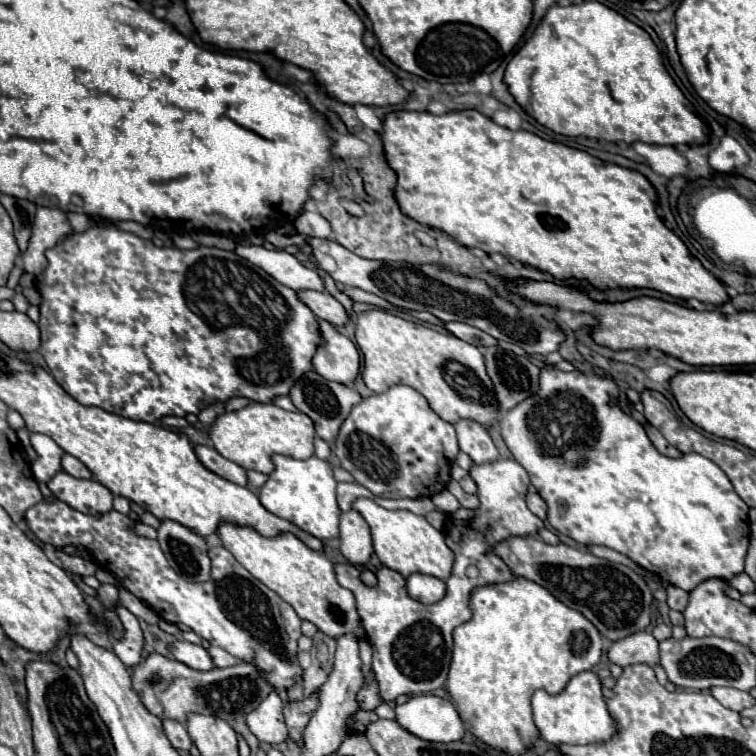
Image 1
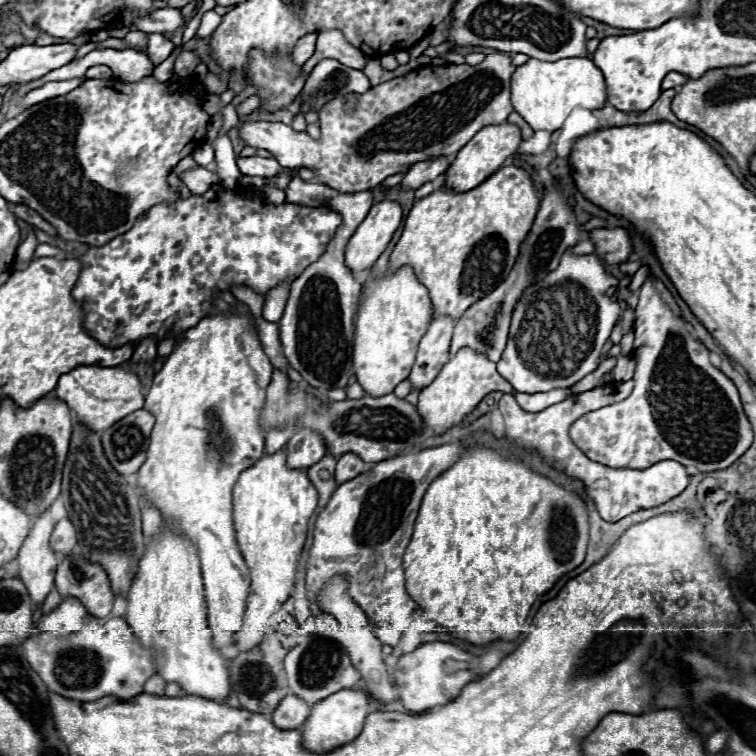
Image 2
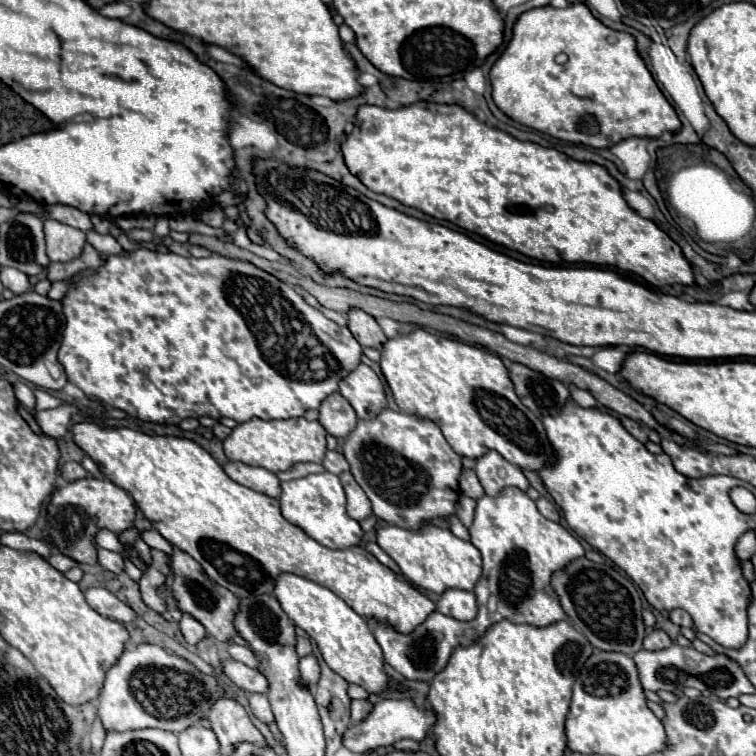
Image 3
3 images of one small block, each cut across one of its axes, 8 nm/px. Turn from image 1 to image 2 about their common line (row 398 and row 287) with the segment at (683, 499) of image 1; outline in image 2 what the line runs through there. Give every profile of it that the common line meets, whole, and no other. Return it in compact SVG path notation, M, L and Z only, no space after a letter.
M566 250L556 270L522 292L512 314L510 336L498 372L516 392L524 394L570 388L594 372L602 360L602 346L622 314L618 298L614 298L616 288L618 278L604 270L604 262L596 254L578 256Z

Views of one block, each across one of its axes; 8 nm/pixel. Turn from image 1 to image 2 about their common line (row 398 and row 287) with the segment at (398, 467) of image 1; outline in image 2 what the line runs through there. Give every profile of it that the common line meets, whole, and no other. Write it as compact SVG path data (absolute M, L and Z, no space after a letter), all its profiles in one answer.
M400 266L392 274L380 274L364 284L362 304L356 314L354 334L354 370L362 388L380 398L394 392L396 384L410 376L418 342L434 320L432 300L426 286L418 282L412 266Z

